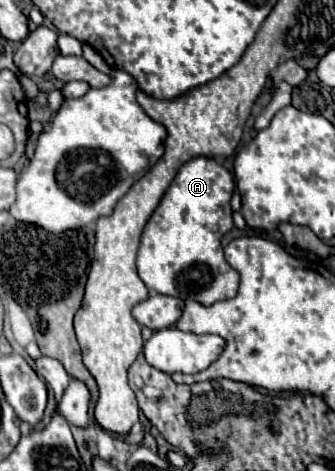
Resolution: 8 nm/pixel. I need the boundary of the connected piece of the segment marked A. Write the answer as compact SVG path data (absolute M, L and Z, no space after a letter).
M195 157L179 169L177 177L171 183L171 189L163 195L157 211L151 215L151 221L147 221L147 227L141 237L141 247L137 255L137 271L143 283L151 291L181 297L181 299L193 299L203 305L231 299L237 293L241 277L225 261L223 249L221 249L221 237L233 229L233 217L231 217L233 211L229 205L233 189L235 189L233 175L211 157Z

